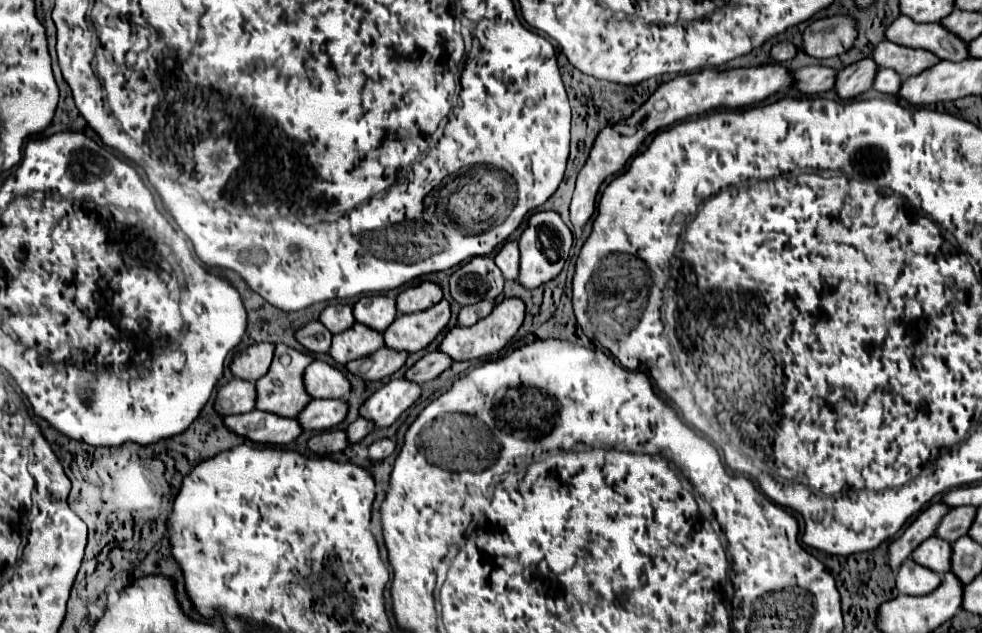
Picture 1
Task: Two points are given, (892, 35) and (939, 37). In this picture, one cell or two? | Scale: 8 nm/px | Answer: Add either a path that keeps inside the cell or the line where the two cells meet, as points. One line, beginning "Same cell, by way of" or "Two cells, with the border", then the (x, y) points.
Same cell, by way of (930, 39)

